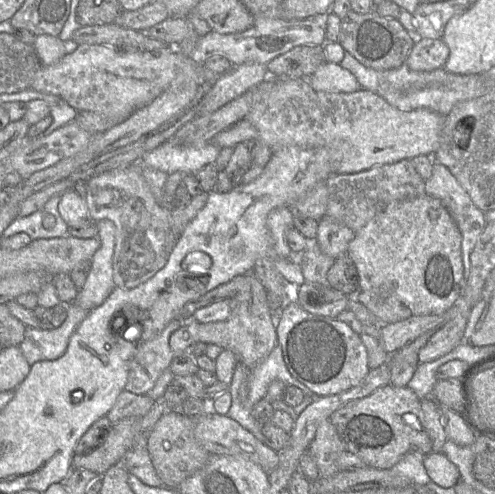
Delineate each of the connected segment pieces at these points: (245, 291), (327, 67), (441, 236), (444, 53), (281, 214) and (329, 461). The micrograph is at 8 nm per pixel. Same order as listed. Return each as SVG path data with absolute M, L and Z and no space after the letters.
M251 271L245 274L245 283L229 302L231 313L226 320L208 323L190 320L185 322L185 327L196 342L217 344L222 349L232 351L238 363L254 368L277 345L275 315L269 307L266 290Z
M328 61L322 64L308 80L318 91L352 93L362 89L357 78L349 70Z
M425 194L412 200L392 202L382 212L374 216L359 231L357 231L348 245L345 255L353 261L359 276L359 291L356 295L356 299L375 315L380 324L396 323L412 316L437 315L444 313L452 307L460 296L461 280L463 278L461 242L461 232L440 200Z
M418 39L406 61L410 69L430 72L443 68L449 58L450 50L443 39Z
M281 206L272 210L267 217L266 224L276 255L279 258L290 258L288 232L294 227L294 216L291 207Z
M330 419L322 421L308 447L316 461L319 478L330 477L339 472L337 458L345 450L345 444Z

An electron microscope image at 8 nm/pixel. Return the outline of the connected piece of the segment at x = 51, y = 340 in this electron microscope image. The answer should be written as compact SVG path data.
M72 302L67 318L56 329L43 330L27 326L19 348L29 365L38 361L51 361L60 358L67 350L71 336L89 311Z

